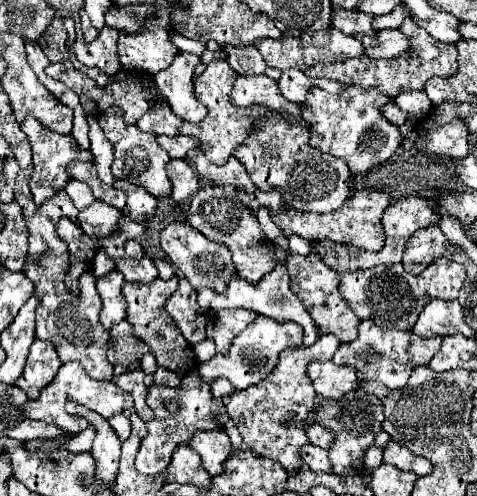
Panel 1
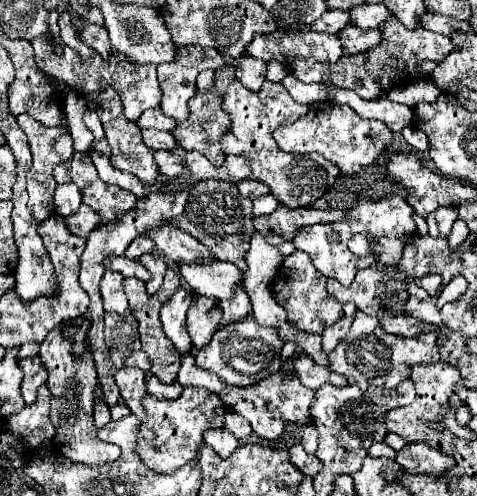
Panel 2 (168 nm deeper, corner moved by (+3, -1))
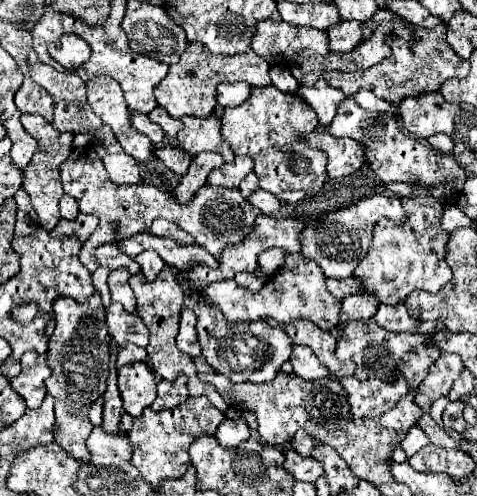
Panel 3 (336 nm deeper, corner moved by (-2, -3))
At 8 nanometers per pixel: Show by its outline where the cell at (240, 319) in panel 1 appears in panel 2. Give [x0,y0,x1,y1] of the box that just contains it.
[219,285,251,329]

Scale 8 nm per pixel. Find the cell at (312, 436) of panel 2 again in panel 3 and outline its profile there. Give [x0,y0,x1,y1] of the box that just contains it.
[290,431,316,457]

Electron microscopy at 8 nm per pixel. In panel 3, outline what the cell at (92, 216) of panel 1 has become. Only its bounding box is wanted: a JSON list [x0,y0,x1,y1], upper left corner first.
[50,213,98,243]

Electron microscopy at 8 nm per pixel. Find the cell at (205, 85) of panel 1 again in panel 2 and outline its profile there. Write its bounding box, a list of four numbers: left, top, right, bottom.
[171,65,236,165]

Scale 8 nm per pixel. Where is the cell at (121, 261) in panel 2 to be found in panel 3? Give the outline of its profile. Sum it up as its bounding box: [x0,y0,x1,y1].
[94,243,140,273]

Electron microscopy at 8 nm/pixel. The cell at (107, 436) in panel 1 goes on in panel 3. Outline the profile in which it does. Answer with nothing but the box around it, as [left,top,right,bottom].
[46,291,110,459]

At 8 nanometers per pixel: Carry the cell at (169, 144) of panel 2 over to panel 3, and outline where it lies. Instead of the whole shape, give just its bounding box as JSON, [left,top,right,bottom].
[130,111,164,143]

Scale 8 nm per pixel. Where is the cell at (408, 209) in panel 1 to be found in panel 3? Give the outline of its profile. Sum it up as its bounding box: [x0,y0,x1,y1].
[300,195,404,279]

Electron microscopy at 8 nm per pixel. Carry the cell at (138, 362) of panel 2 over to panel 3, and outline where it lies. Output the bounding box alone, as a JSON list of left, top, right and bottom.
[116,343,148,367]

